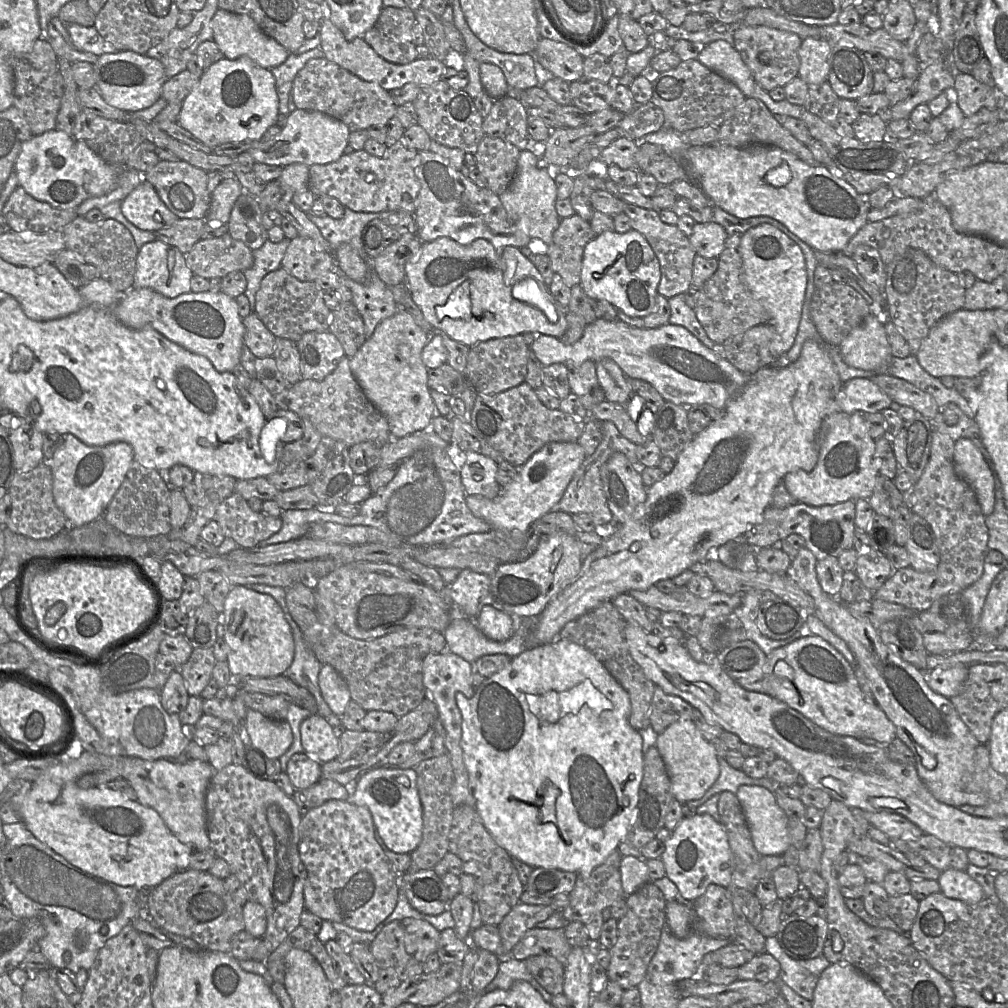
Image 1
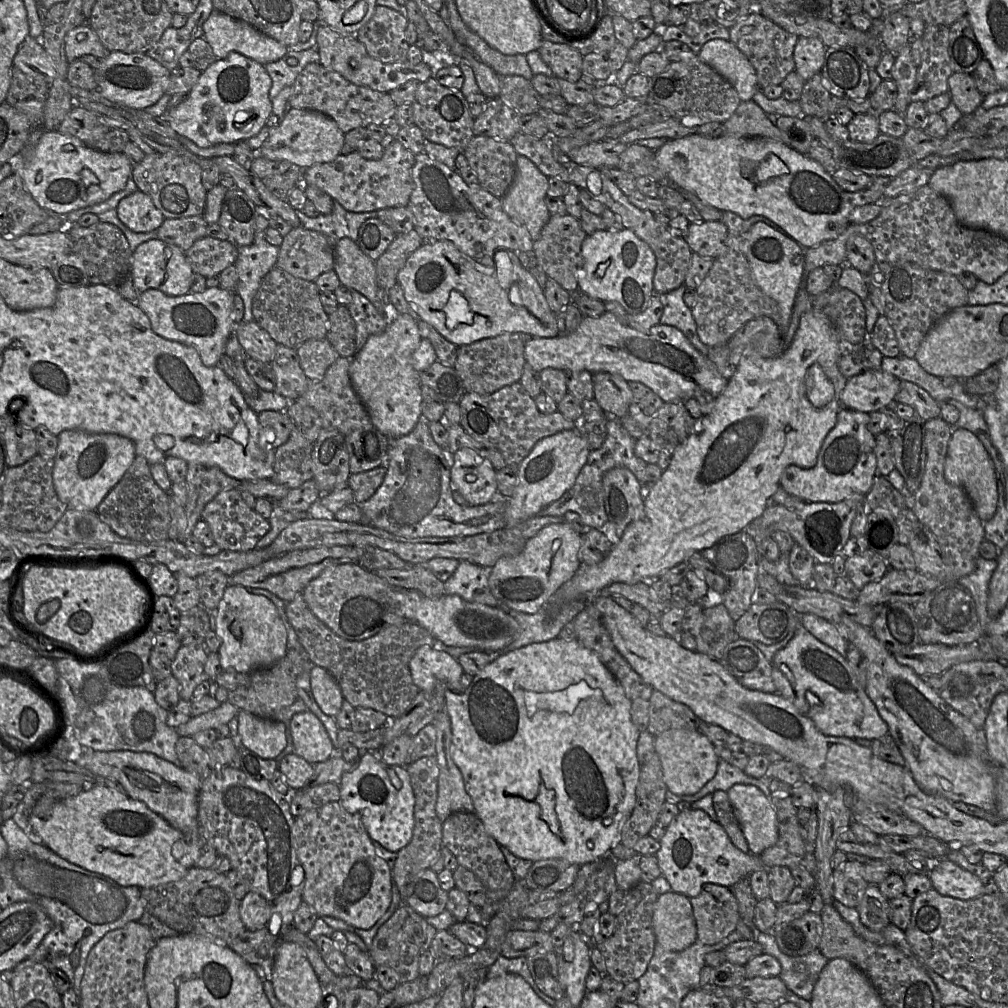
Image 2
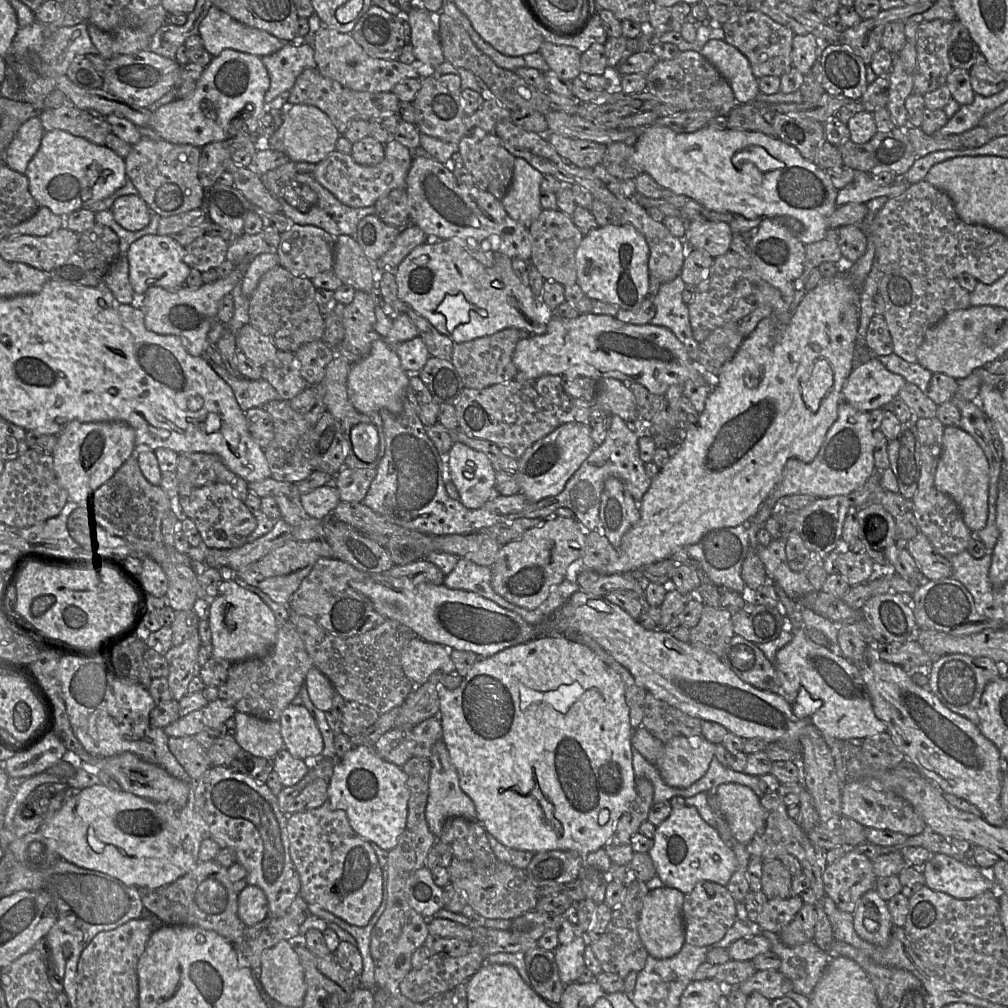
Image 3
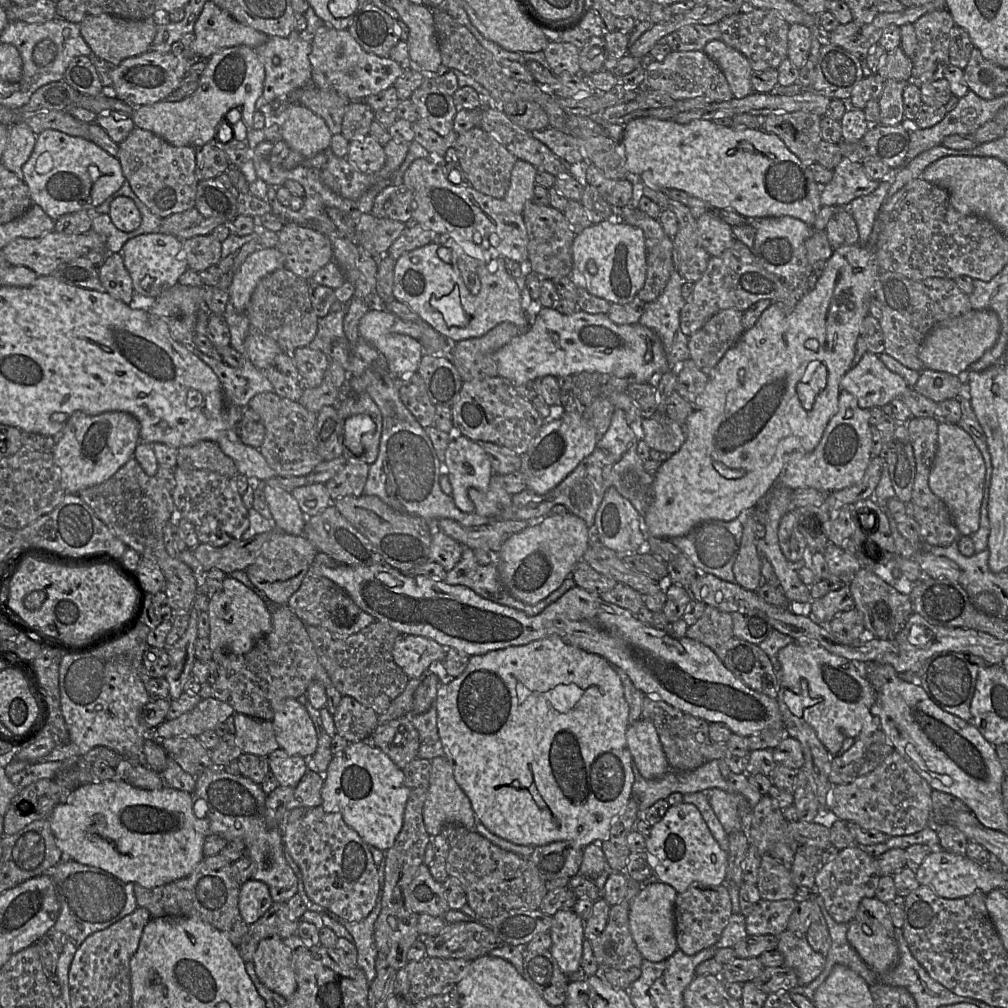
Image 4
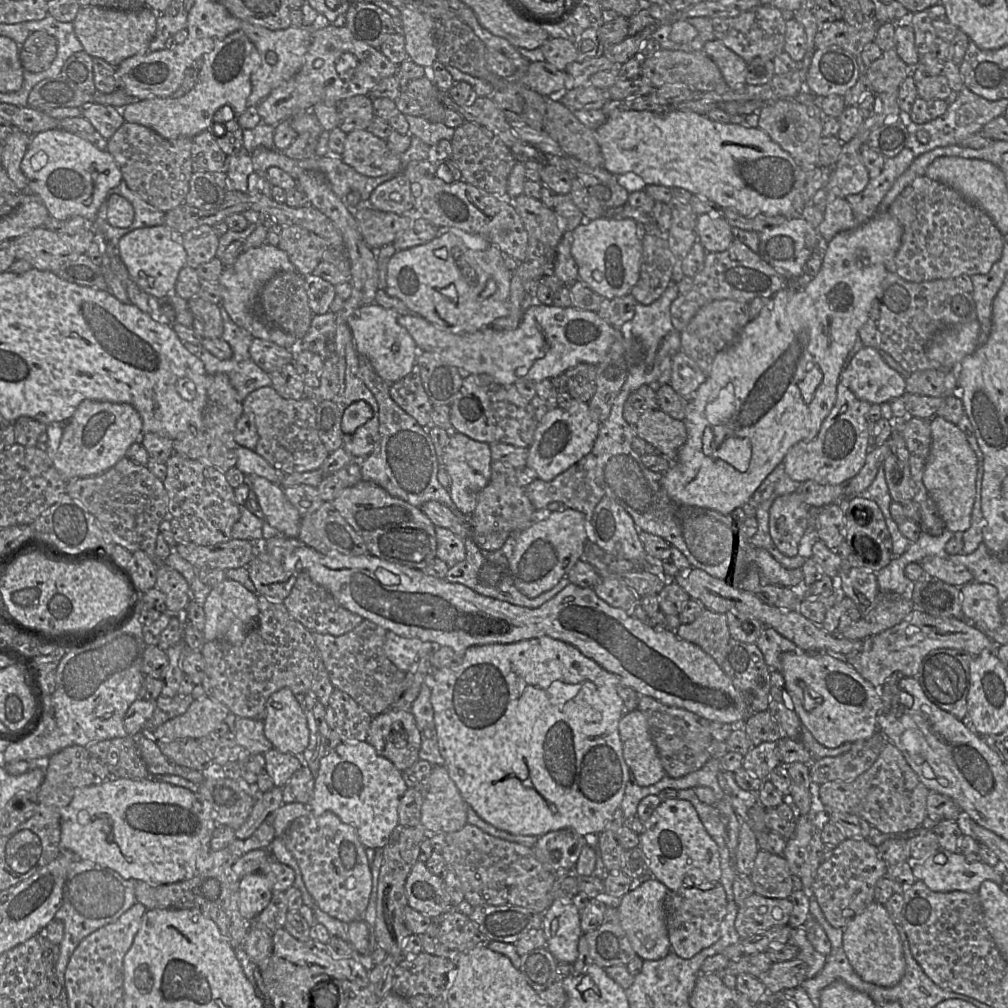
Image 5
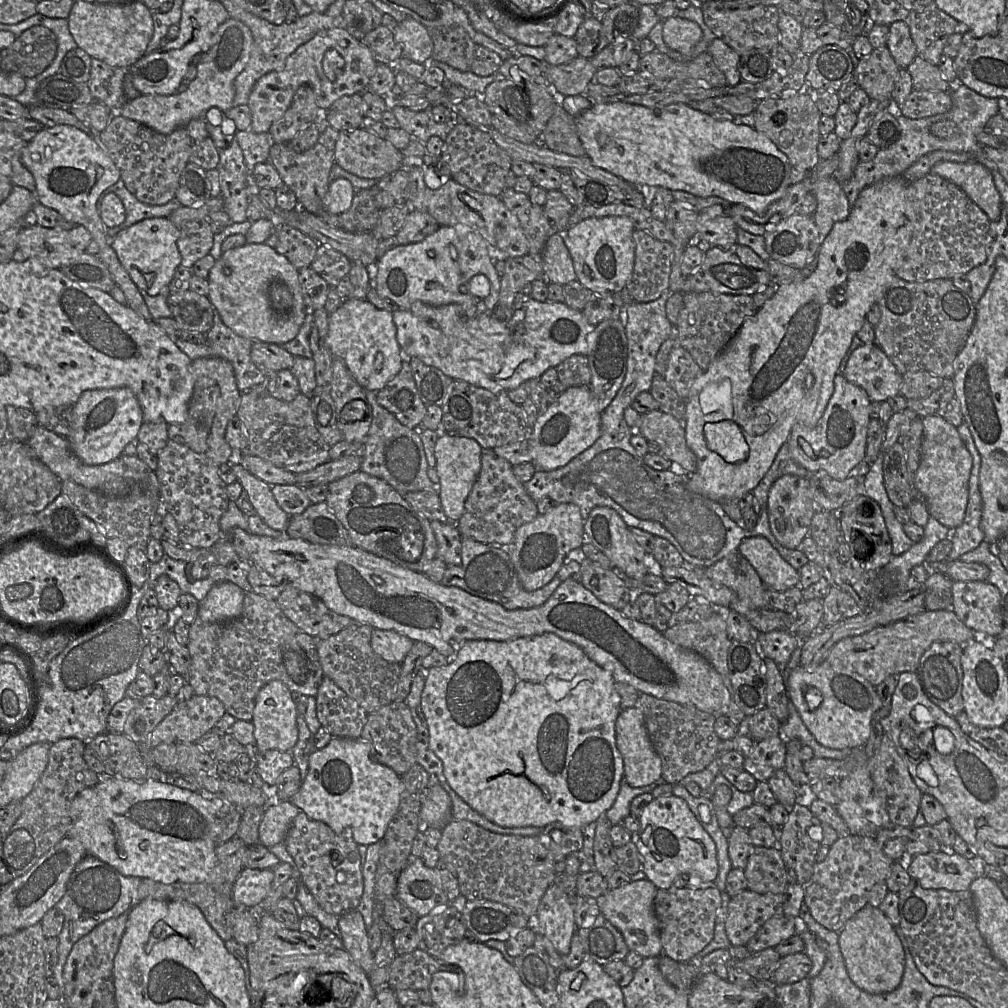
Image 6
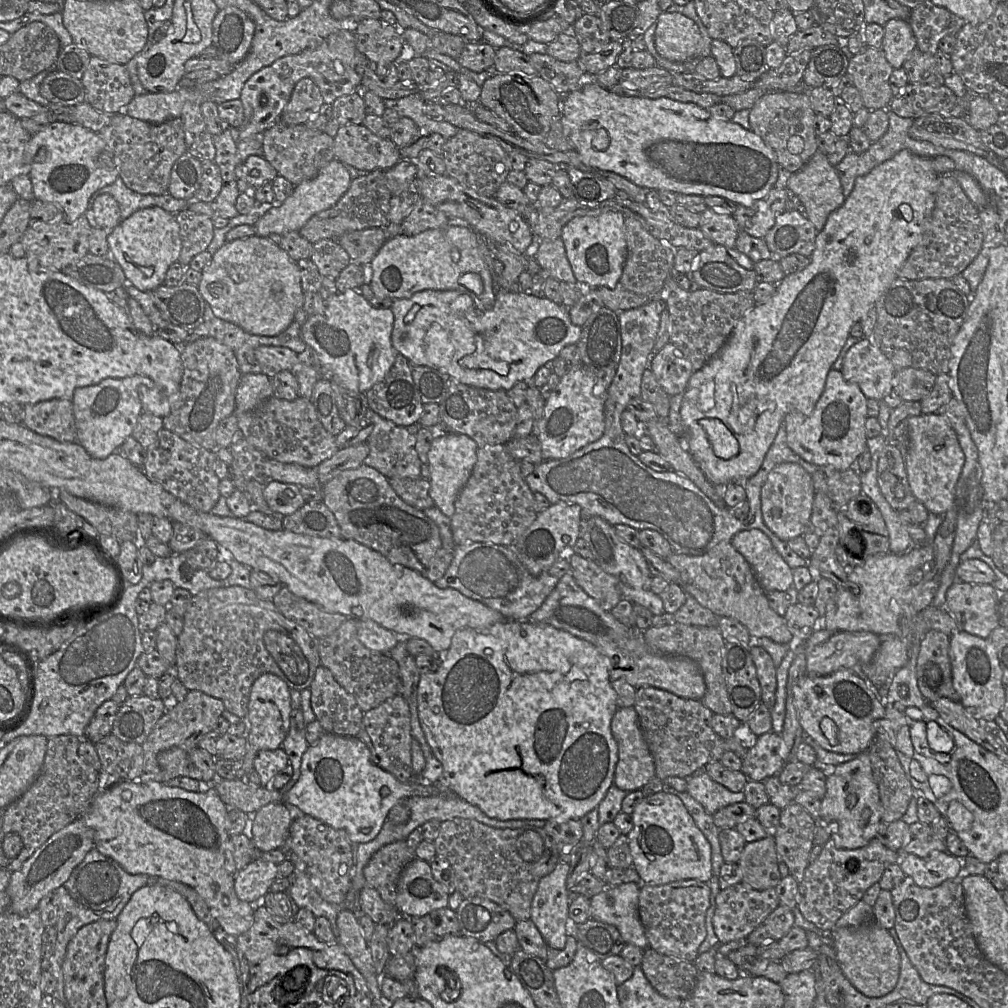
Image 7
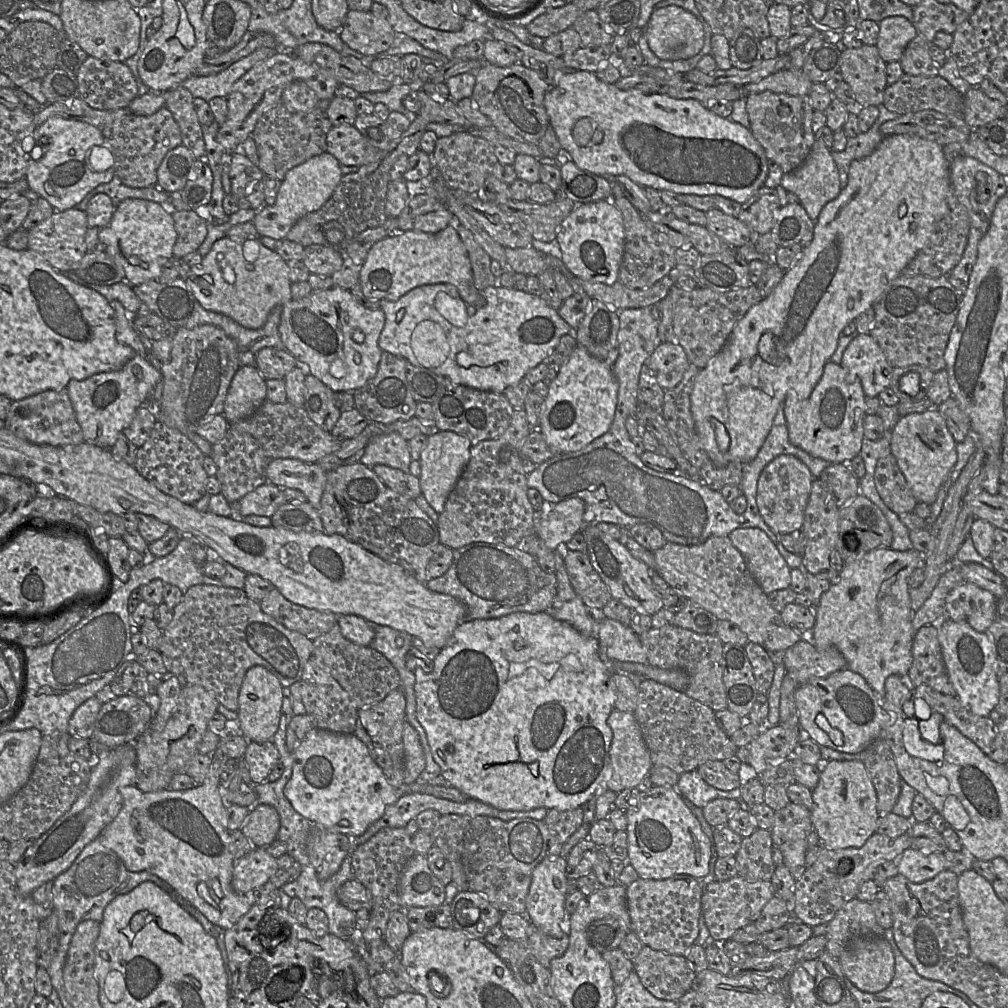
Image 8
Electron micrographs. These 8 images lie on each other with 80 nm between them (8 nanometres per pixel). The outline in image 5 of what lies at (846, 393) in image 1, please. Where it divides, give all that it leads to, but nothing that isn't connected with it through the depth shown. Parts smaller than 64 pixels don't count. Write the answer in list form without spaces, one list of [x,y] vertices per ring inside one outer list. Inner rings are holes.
[[[864,346],[840,375],[843,385],[870,404],[889,402],[906,393],[904,377],[885,362],[880,352]]]

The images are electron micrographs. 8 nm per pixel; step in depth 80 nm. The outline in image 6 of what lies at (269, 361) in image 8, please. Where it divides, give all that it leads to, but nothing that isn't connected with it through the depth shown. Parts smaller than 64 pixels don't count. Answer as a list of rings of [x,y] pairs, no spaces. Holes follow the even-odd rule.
[[[256,341],[251,347],[251,359],[264,374],[273,374],[280,370],[291,369],[295,356],[273,343]]]

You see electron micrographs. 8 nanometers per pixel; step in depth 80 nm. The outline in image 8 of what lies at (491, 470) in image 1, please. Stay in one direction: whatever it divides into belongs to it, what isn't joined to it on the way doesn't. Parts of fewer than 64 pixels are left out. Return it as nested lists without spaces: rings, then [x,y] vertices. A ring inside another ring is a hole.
[[[438,431],[428,437],[428,443],[420,454],[419,480],[423,496],[439,514],[443,512],[450,492],[470,460],[471,447],[467,437],[453,431]]]

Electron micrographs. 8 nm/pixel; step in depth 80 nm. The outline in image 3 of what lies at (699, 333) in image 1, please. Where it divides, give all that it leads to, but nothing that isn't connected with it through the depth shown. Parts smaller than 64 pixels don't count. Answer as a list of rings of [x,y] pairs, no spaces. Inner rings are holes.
[[[680,275],[672,281],[661,284],[653,298],[656,314],[650,324],[671,330],[684,345],[691,360],[697,363],[699,342],[693,337],[688,305],[682,298],[685,286],[686,283]]]

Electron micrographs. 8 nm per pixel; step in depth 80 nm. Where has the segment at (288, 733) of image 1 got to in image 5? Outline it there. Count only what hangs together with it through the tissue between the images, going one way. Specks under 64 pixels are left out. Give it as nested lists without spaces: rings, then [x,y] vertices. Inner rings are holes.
[[[236,716],[235,732],[237,743],[250,754],[264,754],[274,749],[264,734],[263,720]]]

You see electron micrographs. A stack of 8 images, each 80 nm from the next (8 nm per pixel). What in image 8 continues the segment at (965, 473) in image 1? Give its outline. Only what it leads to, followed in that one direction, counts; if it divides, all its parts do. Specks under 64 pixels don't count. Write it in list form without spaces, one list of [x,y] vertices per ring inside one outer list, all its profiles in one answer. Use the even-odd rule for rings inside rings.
[[[938,408],[911,413],[900,417],[888,434],[891,454],[905,476],[913,496],[918,502],[931,506],[957,462],[957,443],[948,430],[944,416]]]

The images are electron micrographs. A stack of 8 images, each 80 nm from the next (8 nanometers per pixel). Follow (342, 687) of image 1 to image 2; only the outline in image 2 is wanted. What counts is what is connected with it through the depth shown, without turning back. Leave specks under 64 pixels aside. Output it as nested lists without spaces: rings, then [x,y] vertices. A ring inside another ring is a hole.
[[[313,665],[310,670],[310,684],[312,694],[323,713],[335,717],[341,709],[344,697],[334,677],[326,669]]]

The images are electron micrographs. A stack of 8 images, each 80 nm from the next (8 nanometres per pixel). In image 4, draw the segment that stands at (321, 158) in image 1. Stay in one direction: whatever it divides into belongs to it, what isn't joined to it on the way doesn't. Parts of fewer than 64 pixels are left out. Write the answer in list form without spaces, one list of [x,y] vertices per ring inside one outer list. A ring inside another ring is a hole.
[[[301,104],[289,105],[284,111],[281,135],[291,150],[308,159],[330,149],[333,134],[323,118]]]

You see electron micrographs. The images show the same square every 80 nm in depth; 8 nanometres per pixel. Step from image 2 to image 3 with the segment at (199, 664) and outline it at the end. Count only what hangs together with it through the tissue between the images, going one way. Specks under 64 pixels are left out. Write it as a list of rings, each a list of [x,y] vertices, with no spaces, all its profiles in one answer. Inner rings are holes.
[[[194,631],[181,645],[173,646],[165,654],[169,665],[167,680],[176,701],[180,701],[187,694],[189,682],[198,675],[198,652],[201,645],[198,631]]]

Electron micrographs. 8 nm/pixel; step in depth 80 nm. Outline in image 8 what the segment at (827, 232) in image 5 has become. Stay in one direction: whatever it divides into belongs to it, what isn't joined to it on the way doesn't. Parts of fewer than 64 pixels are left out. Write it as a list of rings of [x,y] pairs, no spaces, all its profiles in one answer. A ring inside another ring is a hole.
[[[816,138],[802,165],[792,172],[784,173],[780,185],[797,195],[814,222],[823,207],[842,190],[831,150],[819,138]]]

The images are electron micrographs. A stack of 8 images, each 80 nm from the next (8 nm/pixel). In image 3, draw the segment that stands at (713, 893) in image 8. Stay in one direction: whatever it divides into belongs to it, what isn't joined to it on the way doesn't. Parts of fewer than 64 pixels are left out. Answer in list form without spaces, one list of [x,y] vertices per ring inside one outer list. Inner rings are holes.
[[[790,896],[786,899],[770,899],[763,906],[757,917],[756,924],[761,930],[779,934],[788,925],[803,906],[800,896]]]

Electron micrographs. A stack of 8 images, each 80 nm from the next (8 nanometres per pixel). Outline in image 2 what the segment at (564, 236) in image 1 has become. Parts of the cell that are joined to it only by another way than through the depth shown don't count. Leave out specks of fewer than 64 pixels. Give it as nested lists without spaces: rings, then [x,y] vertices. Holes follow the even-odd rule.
[[[551,215],[543,227],[539,238],[533,242],[532,252],[542,265],[545,273],[558,282],[570,293],[578,293],[577,270],[580,266],[581,247],[587,234],[580,225],[579,219],[566,215]]]

